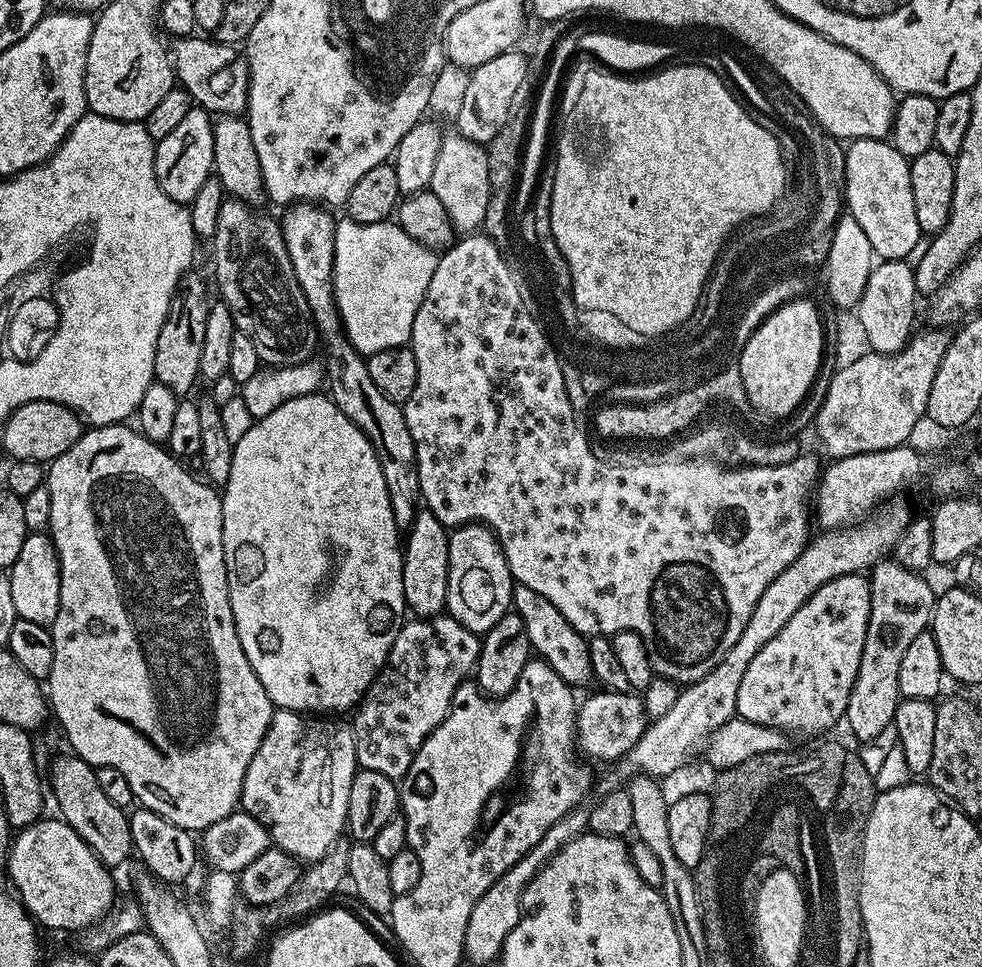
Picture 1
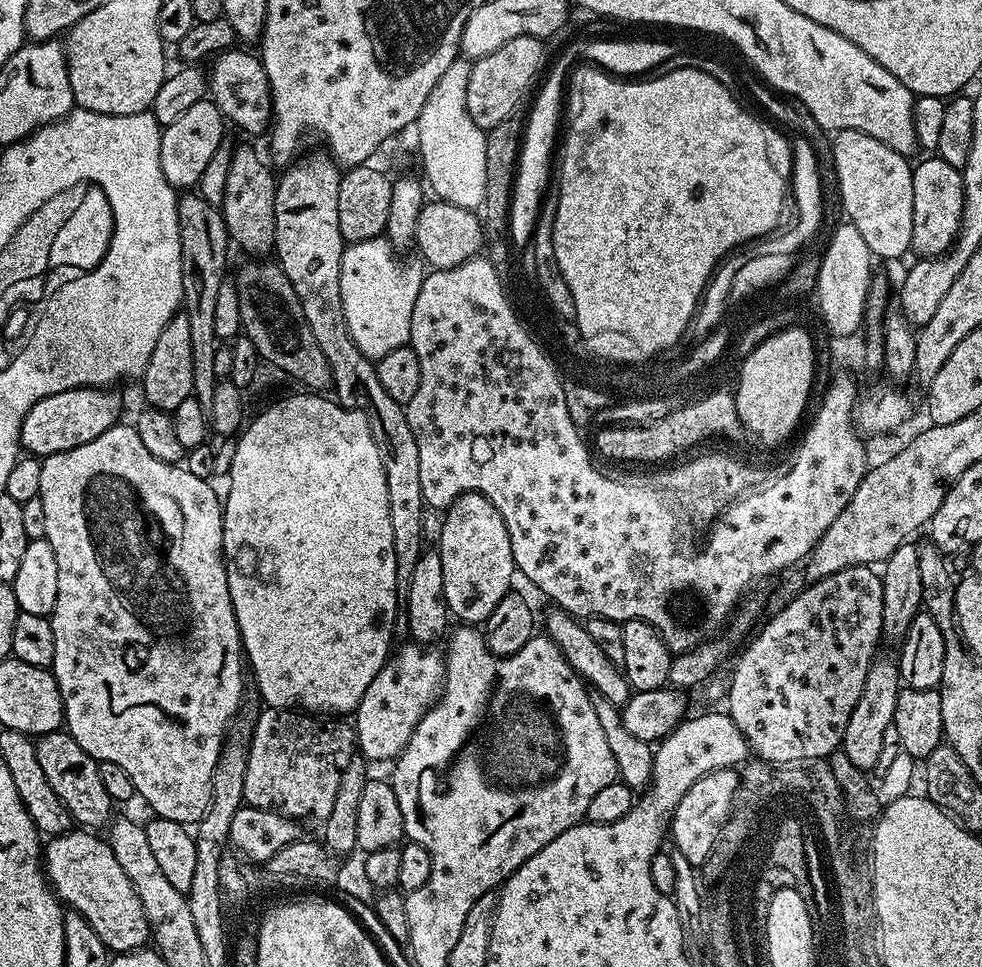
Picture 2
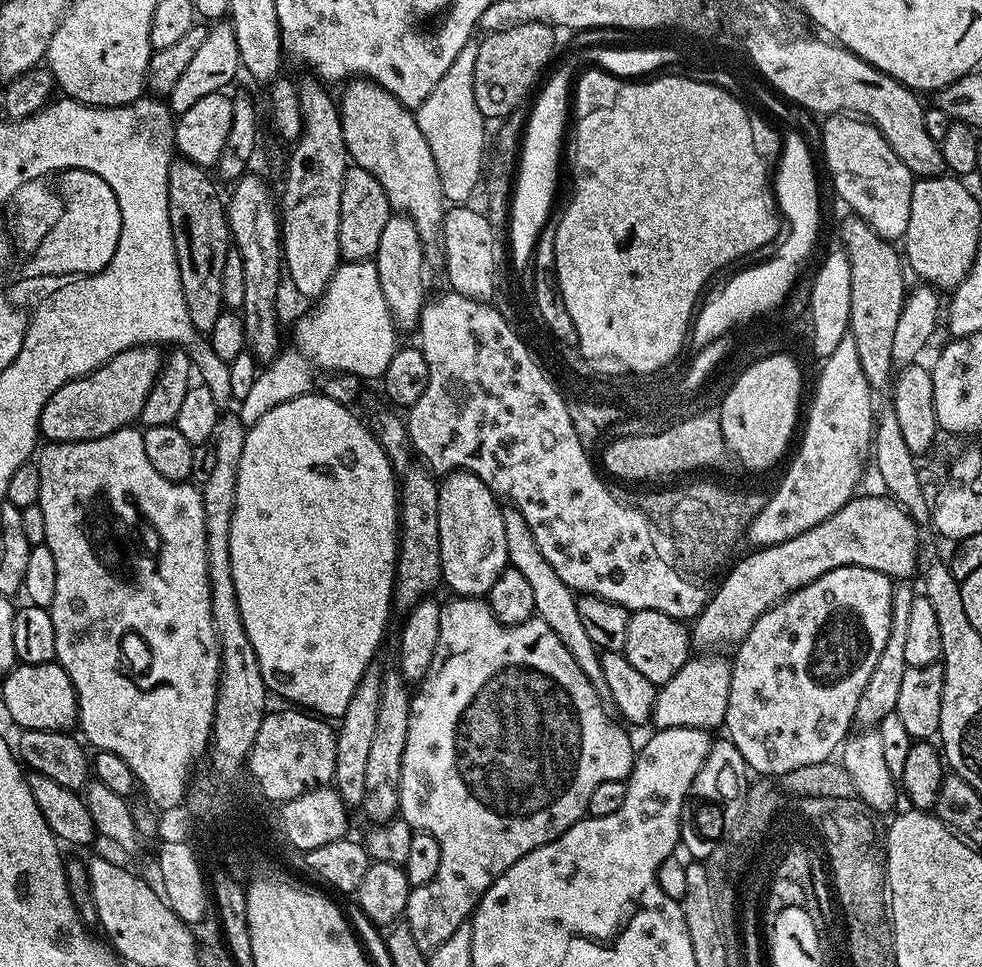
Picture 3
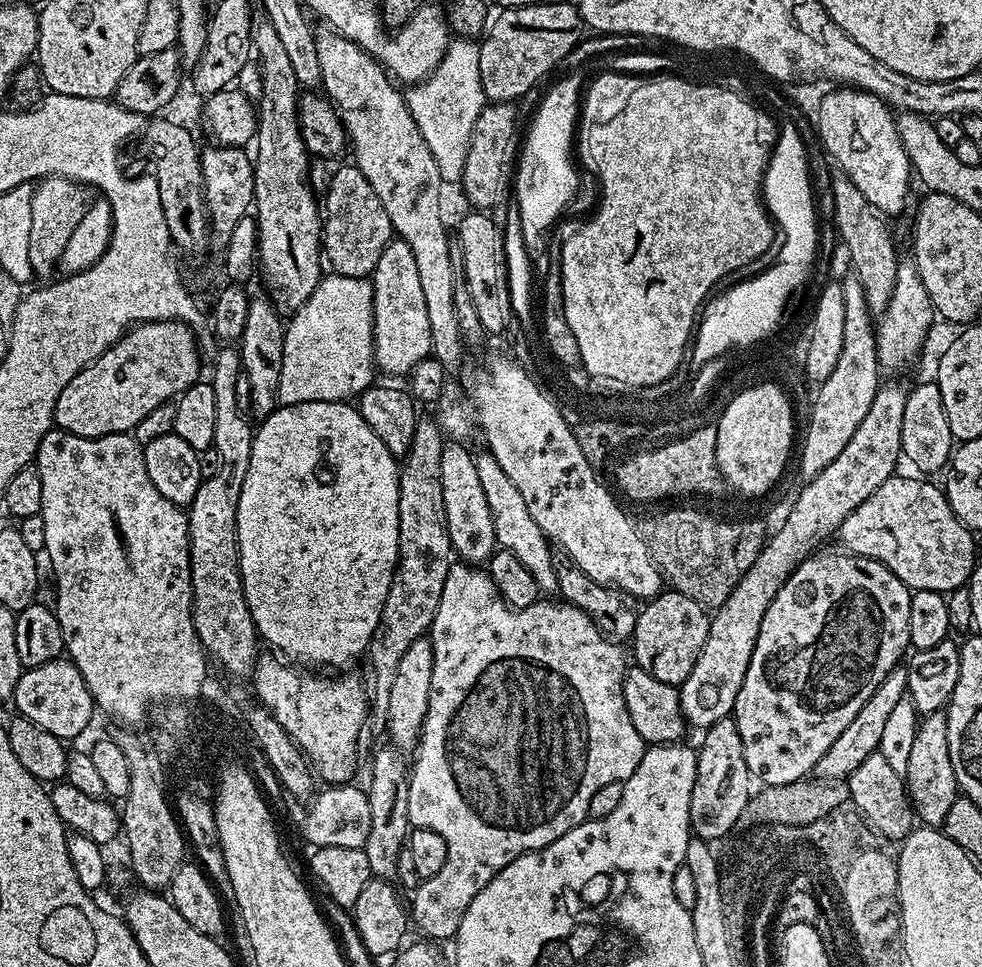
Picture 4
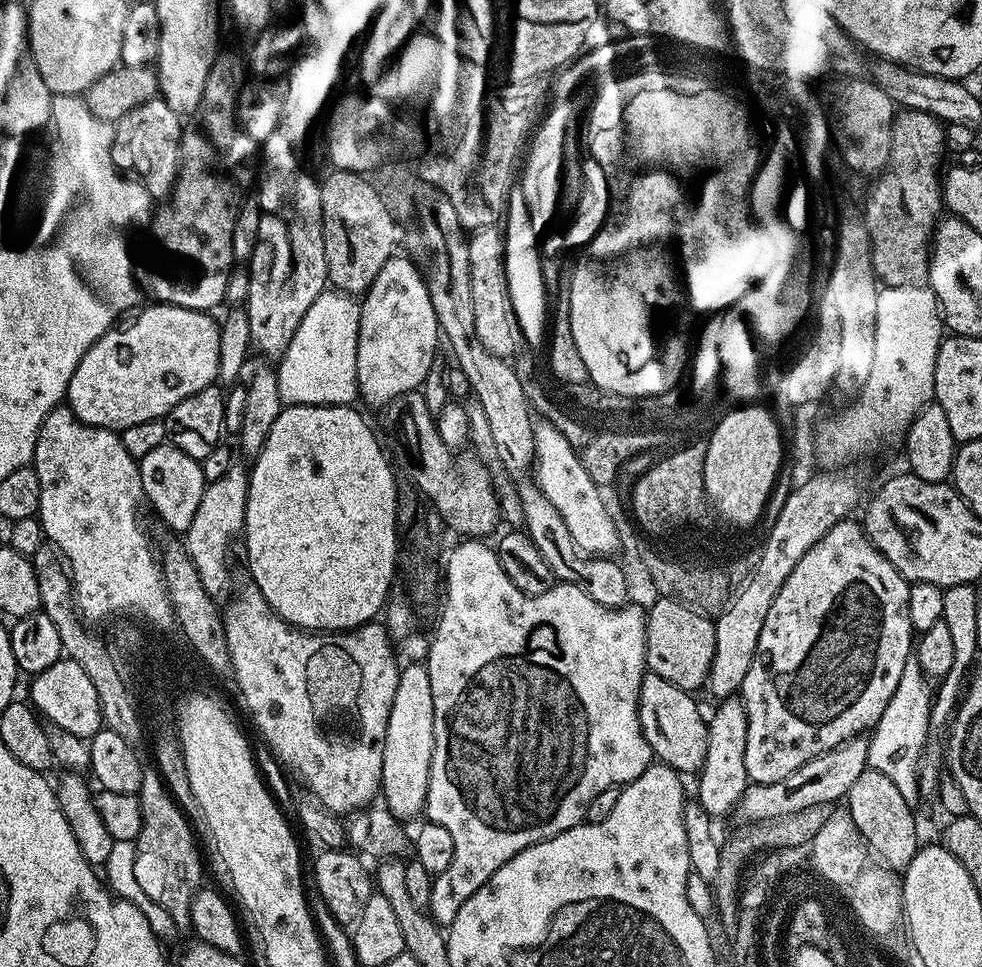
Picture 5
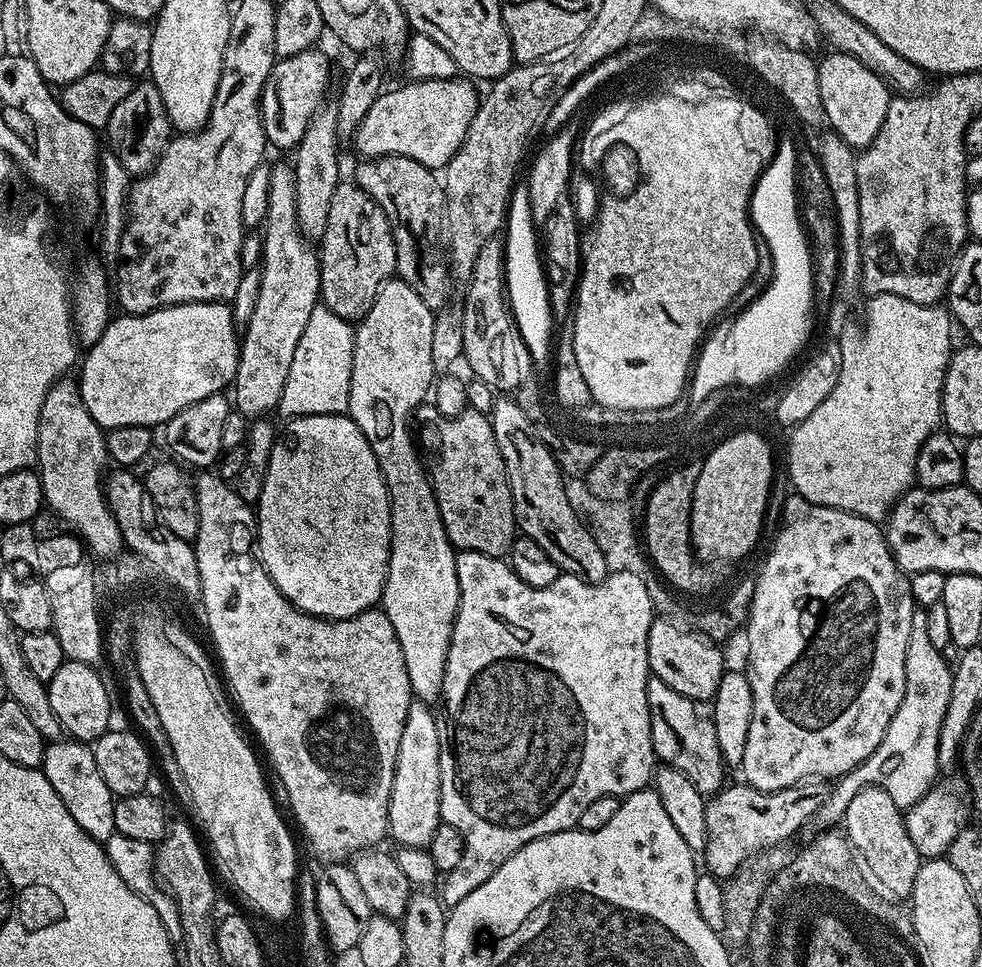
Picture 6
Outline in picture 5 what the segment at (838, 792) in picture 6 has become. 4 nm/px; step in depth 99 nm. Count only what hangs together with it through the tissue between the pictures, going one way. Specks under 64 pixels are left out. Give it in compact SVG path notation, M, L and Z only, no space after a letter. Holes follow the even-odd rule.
M910 658L902 670L902 678L898 678L898 690L894 690L894 698L886 702L886 710L882 710L882 718L878 718L875 728L871 729L868 740L868 768L878 770L898 786L902 798L910 802L921 799L919 792L919 759L922 758L924 748L930 743L930 714L934 697L934 688L924 671L920 669L919 659Z

